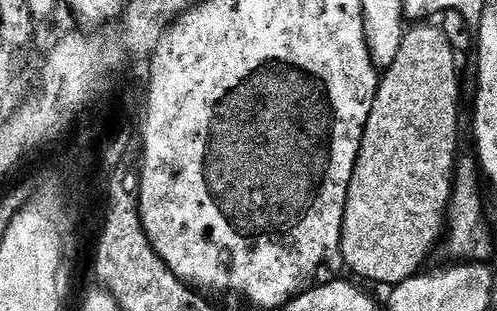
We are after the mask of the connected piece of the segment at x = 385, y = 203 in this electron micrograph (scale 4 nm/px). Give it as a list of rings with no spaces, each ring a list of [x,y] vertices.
[[[419,22],[408,27],[403,34],[401,50],[397,50],[397,58],[393,58],[393,66],[389,66],[382,73],[379,81],[379,88],[369,105],[369,111],[365,118],[381,118],[389,116],[391,122],[393,118],[401,118],[401,114],[409,116],[409,126],[399,126],[397,130],[377,130],[373,126],[364,123],[363,141],[361,142],[360,154],[355,163],[353,178],[349,182],[347,191],[347,201],[345,202],[345,214],[343,215],[343,262],[349,269],[352,268],[359,276],[364,276],[367,280],[372,280],[375,284],[387,284],[394,286],[405,282],[410,276],[420,275],[423,263],[431,256],[431,251],[435,248],[435,243],[440,243],[445,232],[445,221],[449,215],[451,207],[451,188],[455,185],[455,165],[459,152],[459,68],[455,65],[457,53],[449,46],[449,38],[445,38],[442,27],[435,28],[431,22]]]

